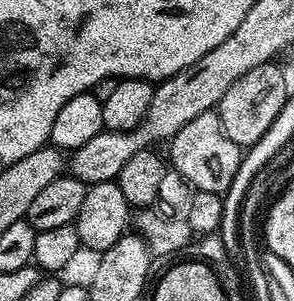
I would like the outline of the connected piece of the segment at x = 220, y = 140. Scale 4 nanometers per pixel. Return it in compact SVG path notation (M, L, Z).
M212 109L201 113L201 117L193 117L185 129L181 129L171 138L172 153L170 166L197 191L208 191L223 195L229 188L238 171L238 165L244 157L244 152L225 133L219 120L218 110Z

